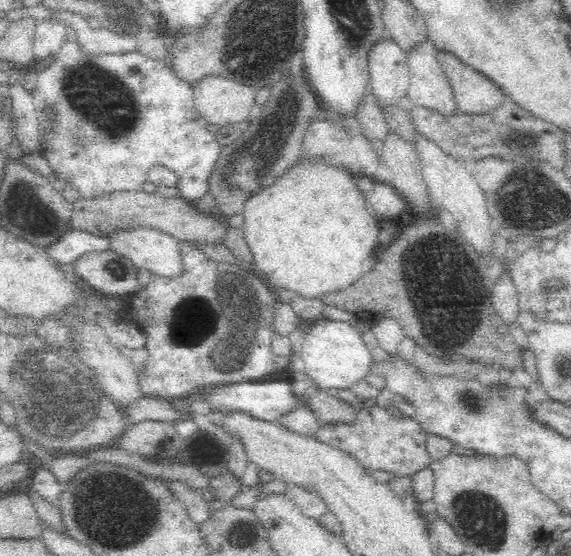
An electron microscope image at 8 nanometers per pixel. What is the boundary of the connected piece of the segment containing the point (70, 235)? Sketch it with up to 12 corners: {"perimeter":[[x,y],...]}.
{"perimeter":[[72,229],[45,253],[73,263],[109,249],[107,236]]}

